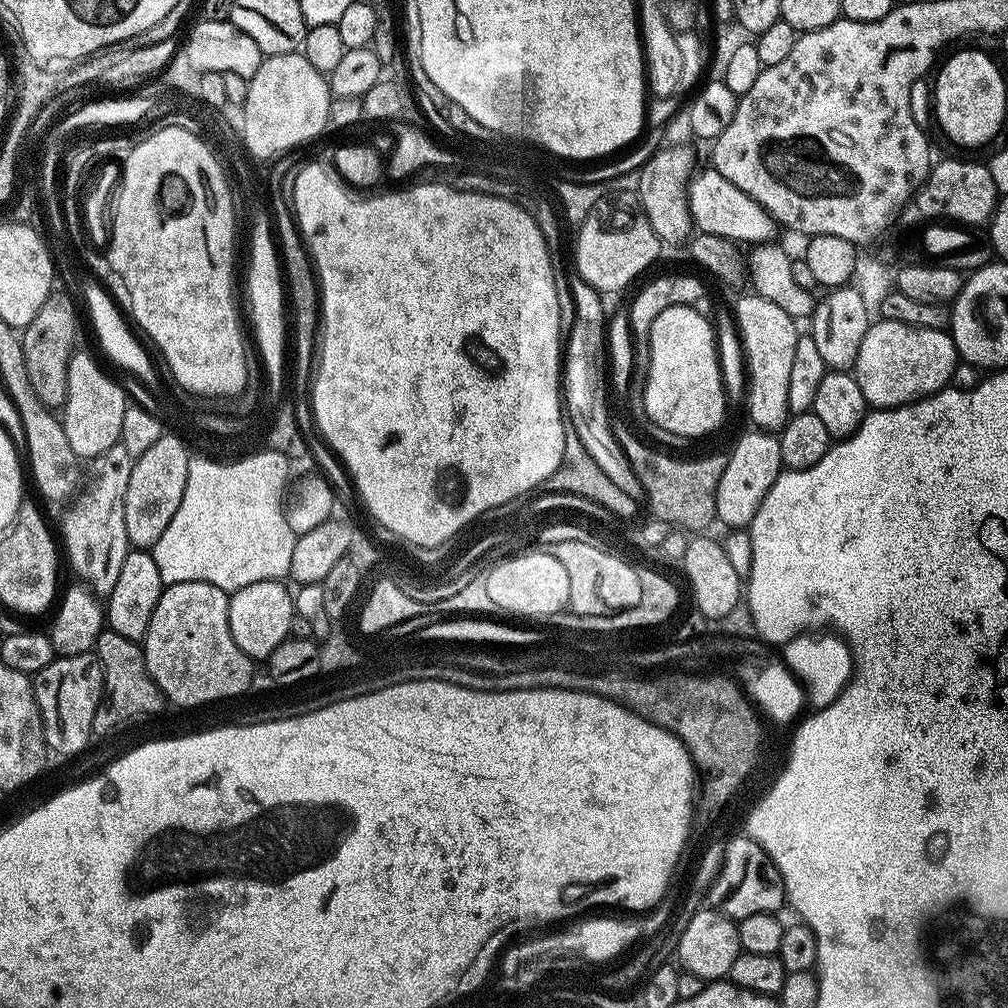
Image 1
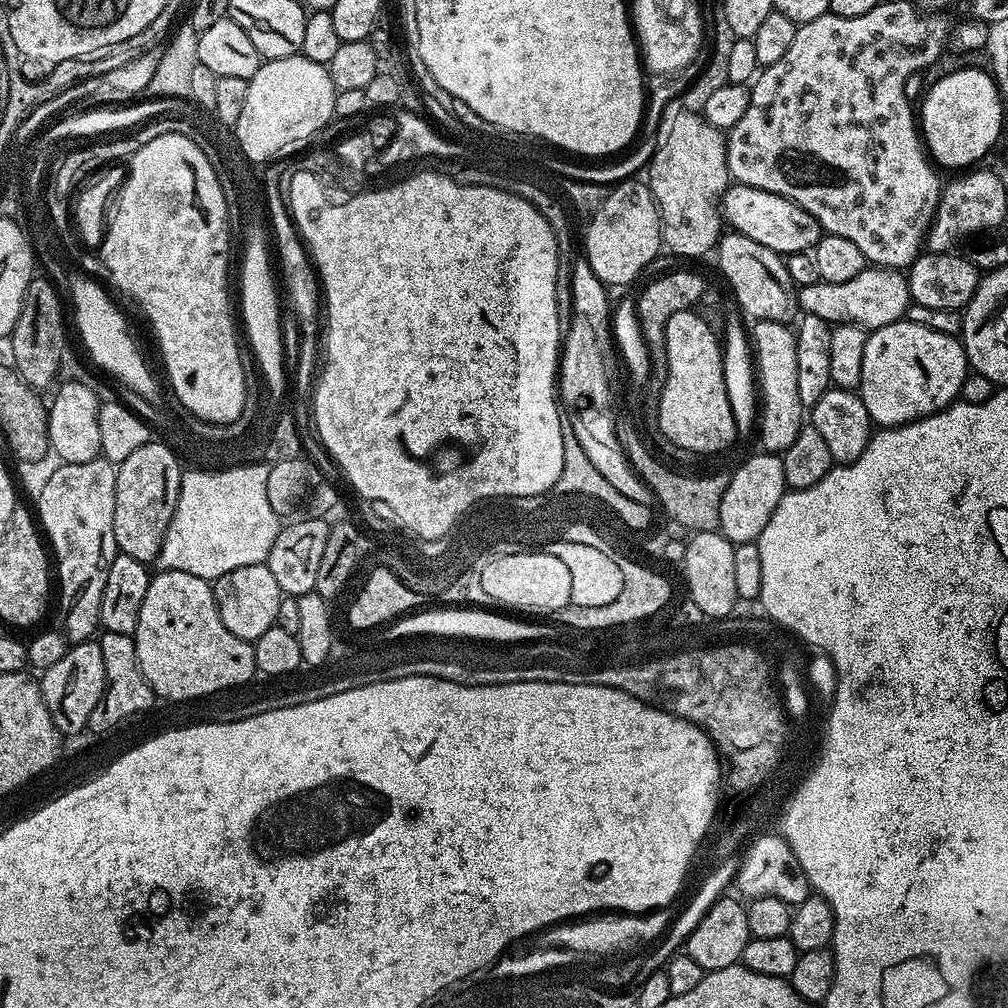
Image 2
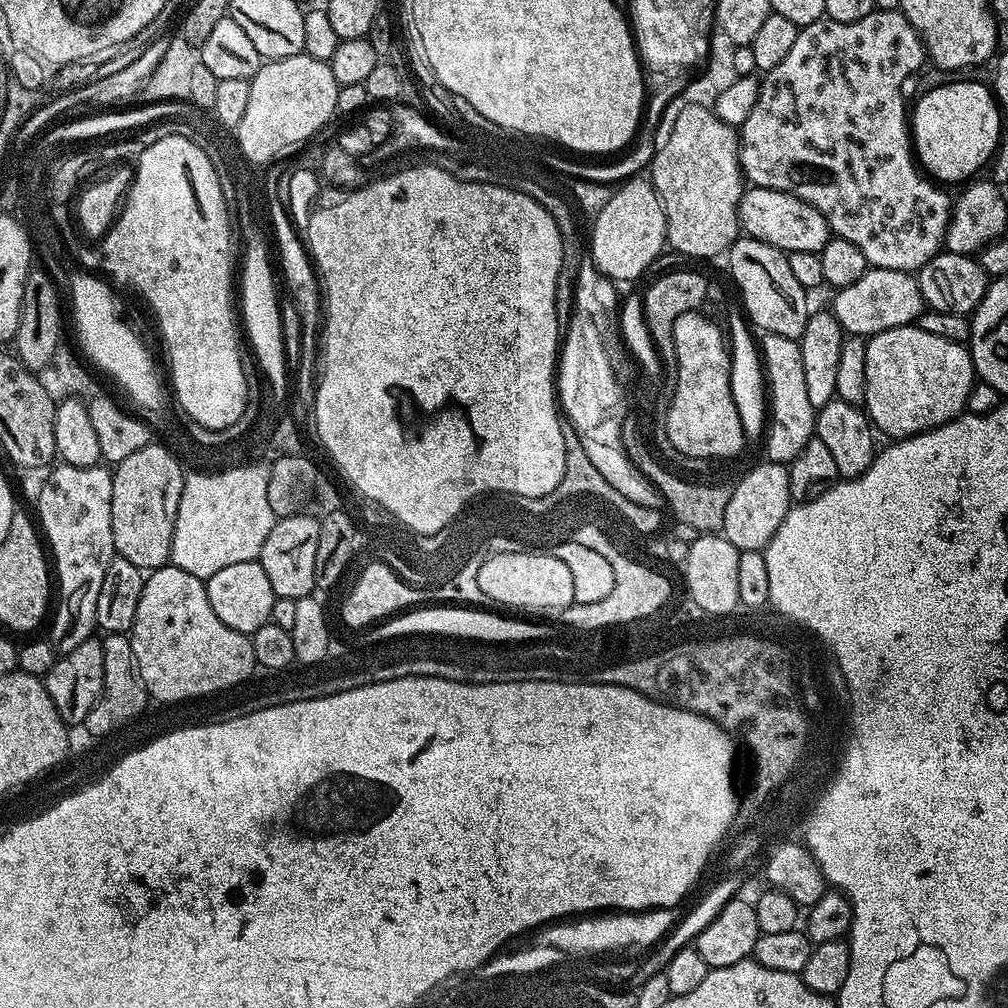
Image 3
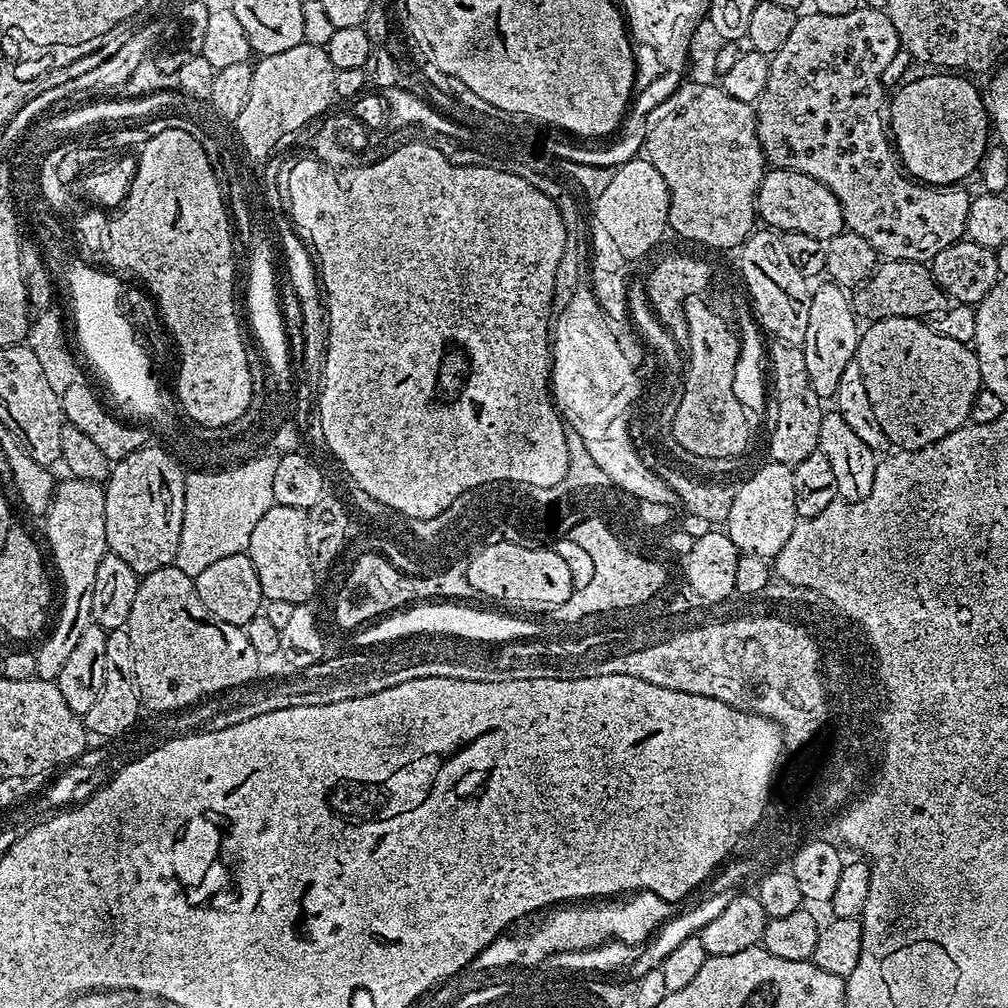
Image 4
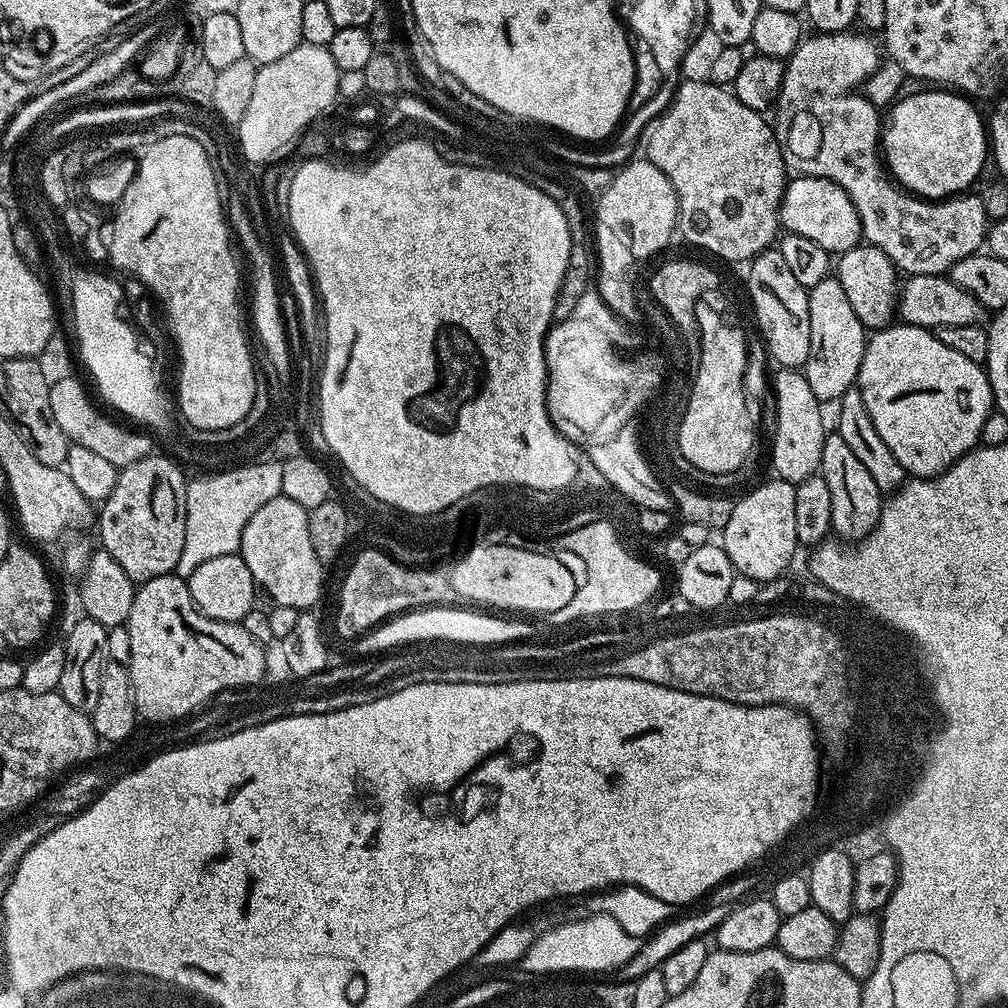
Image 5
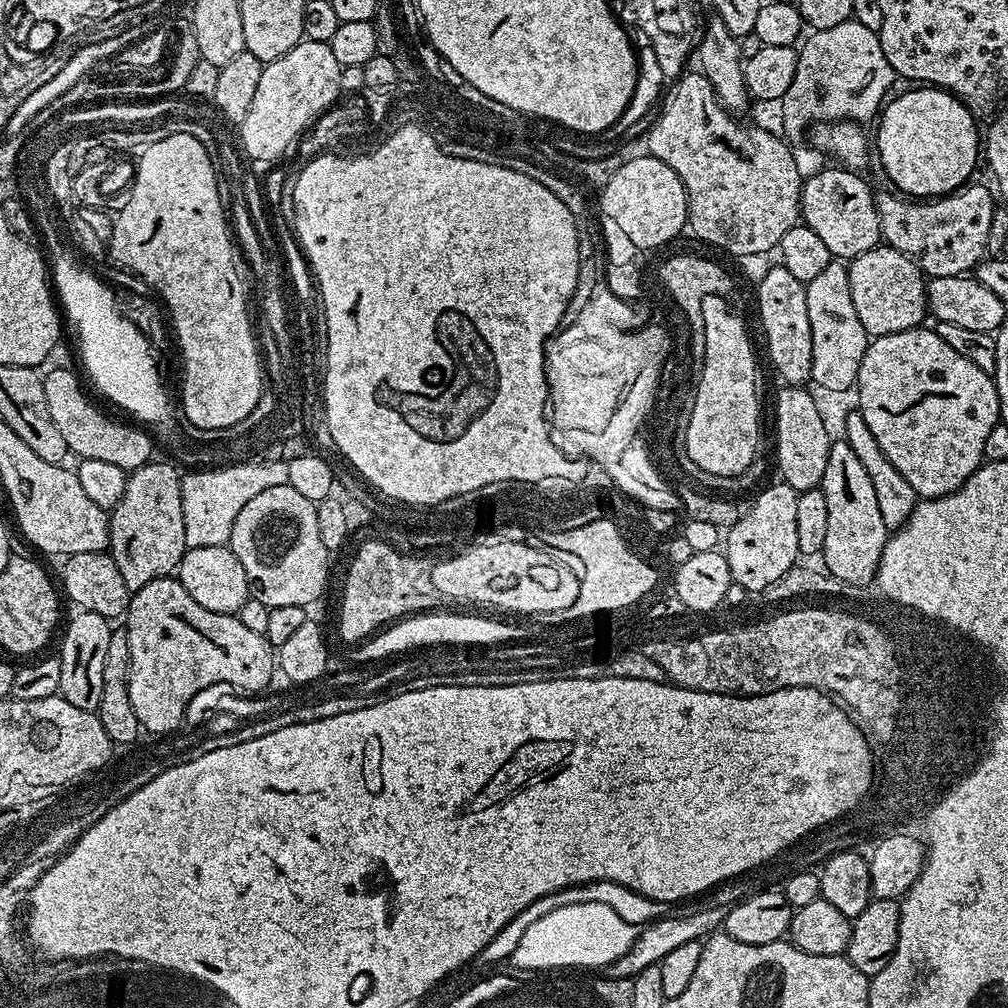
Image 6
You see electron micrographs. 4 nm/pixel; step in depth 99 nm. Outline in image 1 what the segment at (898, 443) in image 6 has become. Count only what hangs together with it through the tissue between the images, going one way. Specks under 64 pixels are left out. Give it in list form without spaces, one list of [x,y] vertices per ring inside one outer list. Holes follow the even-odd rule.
[[[882,319],[869,323],[866,338],[862,338],[862,346],[858,346],[858,358],[854,375],[864,395],[865,405],[873,409],[901,408],[903,404],[912,404],[916,400],[924,400],[935,392],[952,384],[952,375],[958,363],[956,344],[947,331],[939,328],[915,328],[900,320]]]

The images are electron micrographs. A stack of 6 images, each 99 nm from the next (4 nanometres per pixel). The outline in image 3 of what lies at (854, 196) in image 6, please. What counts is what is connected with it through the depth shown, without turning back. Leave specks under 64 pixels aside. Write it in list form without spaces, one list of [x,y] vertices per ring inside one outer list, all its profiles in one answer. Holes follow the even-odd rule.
[[[749,187],[740,197],[740,222],[743,231],[749,237],[779,248],[785,254],[789,252],[815,252],[818,254],[828,245],[830,239],[828,220],[814,205],[808,204],[800,196],[790,192],[779,192],[776,188]]]

